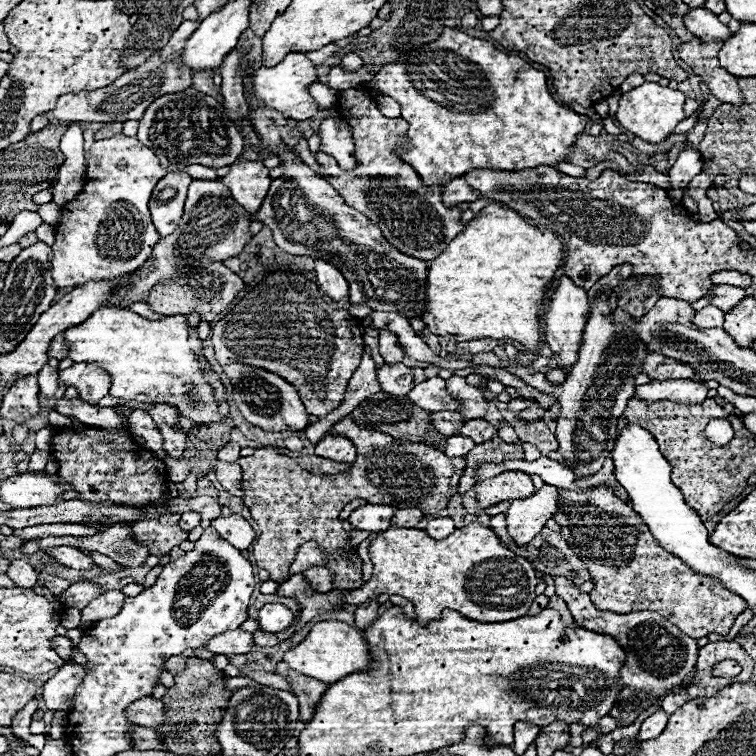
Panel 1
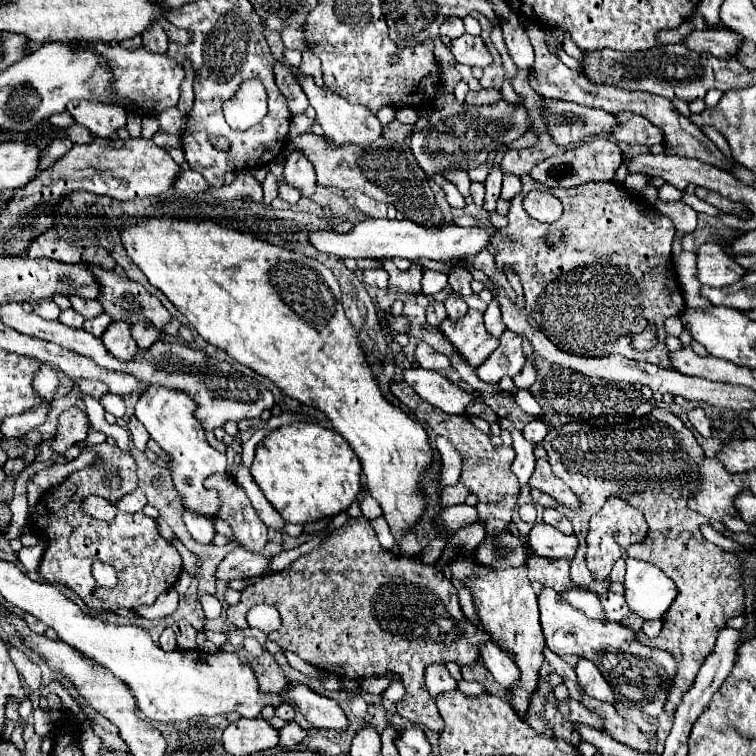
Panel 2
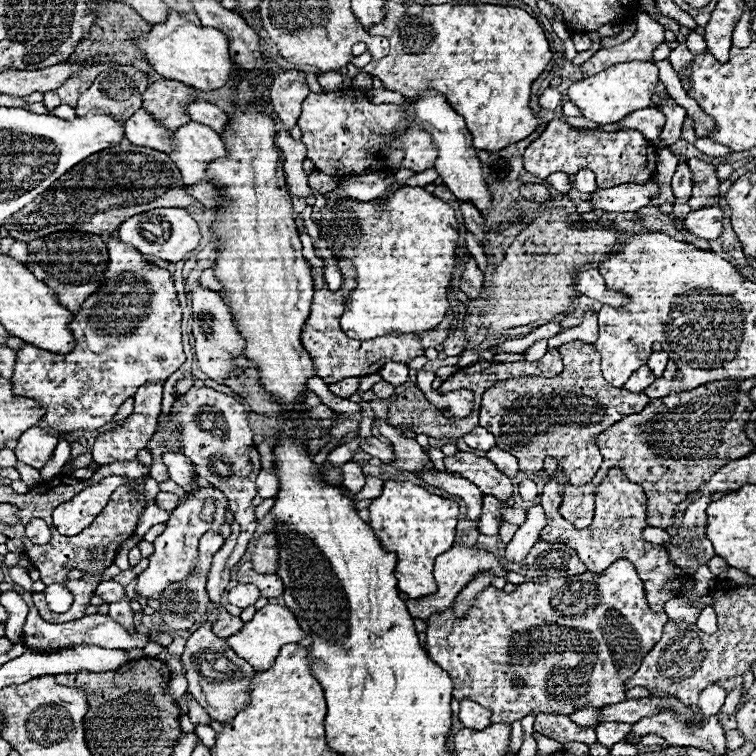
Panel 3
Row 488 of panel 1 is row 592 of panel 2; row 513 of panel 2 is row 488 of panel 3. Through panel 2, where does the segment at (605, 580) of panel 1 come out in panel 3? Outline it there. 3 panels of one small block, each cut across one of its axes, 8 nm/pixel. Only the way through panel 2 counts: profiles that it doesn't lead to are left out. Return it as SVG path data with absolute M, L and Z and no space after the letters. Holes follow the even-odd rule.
M612 468L612 472L608 472L608 476L604 478L602 486L596 492L594 522L584 530L576 530L570 522L558 520L556 516L556 522L562 522L560 530L558 528L550 530L552 526L546 524L544 530L540 532L540 540L544 542L566 540L568 546L572 546L578 552L578 558L586 564L590 572L606 570L612 562L620 558L628 558L636 566L636 572L644 582L648 606L660 612L668 598L674 598L680 594L680 588L686 582L686 574L680 574L680 570L676 570L676 566L672 566L672 562L664 558L664 550L660 550L660 544L654 546L642 538L642 530L648 526L646 524L646 500L648 498L640 490L640 486L636 486L634 482L628 482L620 468ZM564 524L568 524L568 528Z

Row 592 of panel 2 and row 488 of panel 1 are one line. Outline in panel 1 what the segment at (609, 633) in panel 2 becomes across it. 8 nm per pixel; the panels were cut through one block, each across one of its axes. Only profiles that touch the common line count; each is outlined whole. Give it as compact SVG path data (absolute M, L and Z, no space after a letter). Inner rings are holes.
M544 484L532 498L514 500L506 514L510 538L518 546L528 544L546 526L546 522L558 514L558 510L558 490L548 484Z

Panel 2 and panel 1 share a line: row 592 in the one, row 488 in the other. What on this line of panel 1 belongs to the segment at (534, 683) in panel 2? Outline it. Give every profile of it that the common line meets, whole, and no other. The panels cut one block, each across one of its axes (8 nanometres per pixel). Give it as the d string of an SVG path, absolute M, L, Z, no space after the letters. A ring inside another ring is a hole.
M504 472L484 482L476 482L466 494L462 494L464 506L470 514L482 514L486 508L506 502L506 500L520 500L534 494L534 484L528 474L524 472Z

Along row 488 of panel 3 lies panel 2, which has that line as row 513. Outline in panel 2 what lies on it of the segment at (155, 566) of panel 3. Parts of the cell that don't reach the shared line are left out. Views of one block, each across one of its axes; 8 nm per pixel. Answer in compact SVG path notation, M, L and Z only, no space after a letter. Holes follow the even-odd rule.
M148 386L148 390L134 406L134 416L144 424L150 438L170 456L170 474L178 494L182 496L184 508L214 518L220 510L220 496L216 494L216 490L206 490L202 484L208 476L226 472L226 454L214 450L206 442L204 428L196 420L194 412L196 404L192 402L192 398L188 398L184 392L164 386Z

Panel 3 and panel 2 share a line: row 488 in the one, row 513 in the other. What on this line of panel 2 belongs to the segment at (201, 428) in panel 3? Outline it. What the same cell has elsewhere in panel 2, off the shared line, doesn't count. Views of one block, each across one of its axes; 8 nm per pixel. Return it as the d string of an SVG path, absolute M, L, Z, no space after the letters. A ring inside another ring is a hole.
M214 474L206 480L208 488L220 494L220 520L226 520L236 540L250 552L260 552L268 540L268 528L258 518L246 492L228 474Z

